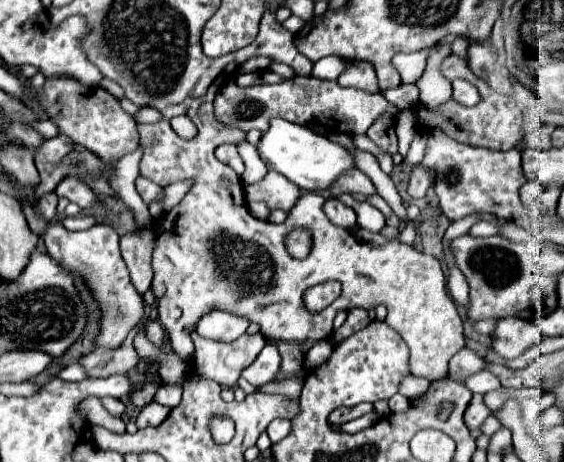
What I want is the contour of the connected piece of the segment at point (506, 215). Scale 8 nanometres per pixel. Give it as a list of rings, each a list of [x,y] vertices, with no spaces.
[[[432,131],[428,139],[426,157],[422,161],[436,175],[436,195],[440,197],[440,207],[450,221],[462,219],[474,211],[486,211],[502,219],[518,221],[524,217],[526,207],[520,203],[520,187],[526,177],[520,167],[520,151],[492,151],[486,147],[472,147],[448,137],[442,131]]]

